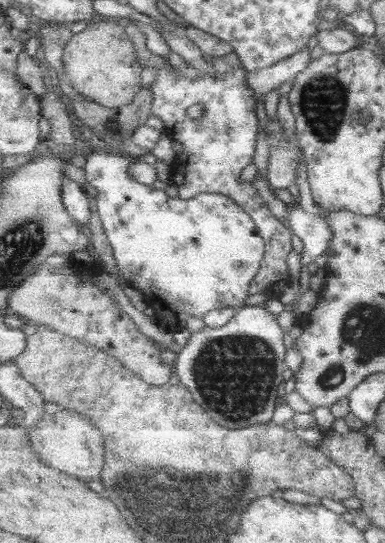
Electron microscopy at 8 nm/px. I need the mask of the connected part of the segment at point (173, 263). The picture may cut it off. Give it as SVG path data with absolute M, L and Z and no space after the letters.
M93 150L87 152L86 164L83 167L85 171L85 181L93 186L98 192L97 195L97 213L104 225L105 231L108 234L108 238L112 242L114 247L114 253L116 260L118 261L118 267L128 283L133 288L136 288L145 296L145 301L155 313L155 317L159 319L162 325L168 331L173 333L174 331L181 331L185 328L185 323L189 317L197 317L203 319L207 312L211 312L216 309L225 308L242 308L245 303L245 299L249 297L250 287L252 281L256 279L256 275L260 272L260 267L264 261L264 255L266 252L266 243L264 237L261 237L256 223L248 215L234 199L221 194L200 194L193 199L183 199L181 197L173 198L169 197L163 189L155 189L149 184L141 183L137 181L130 174L130 165L143 159L138 157L131 157L125 153L109 153L105 151Z

